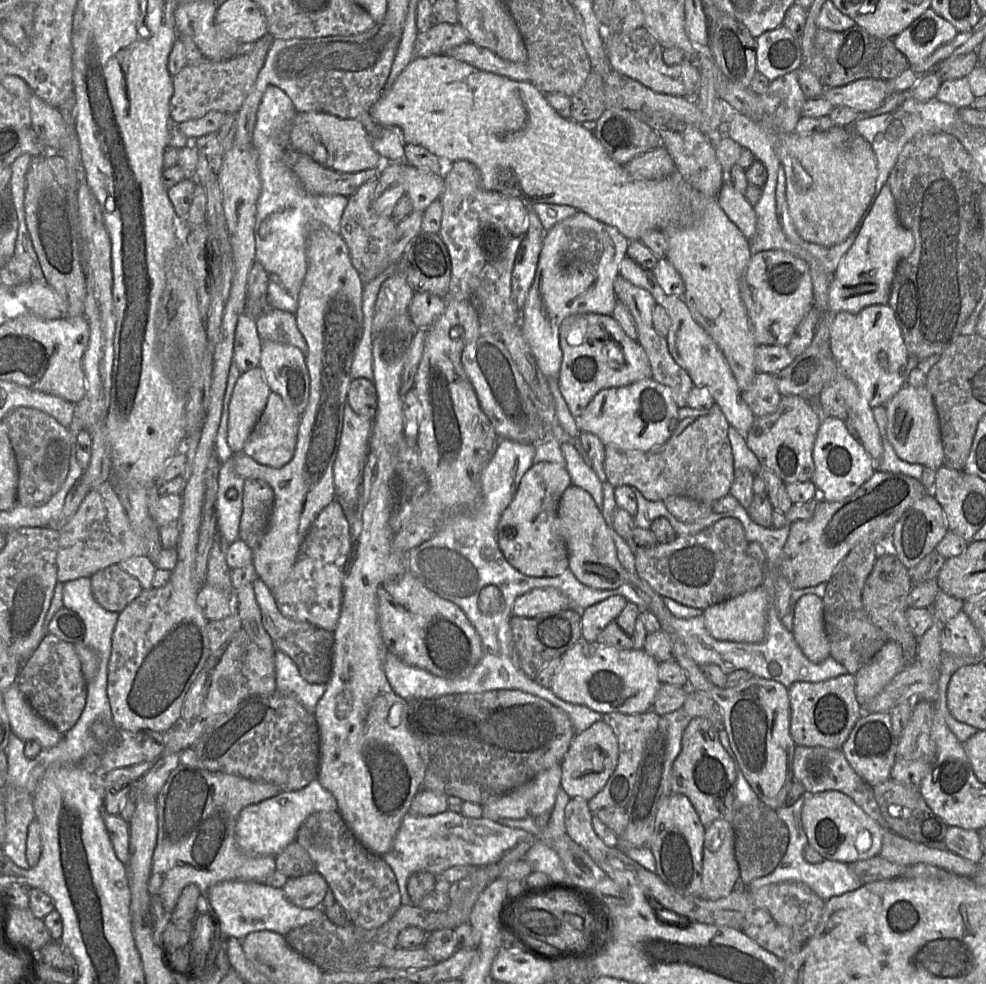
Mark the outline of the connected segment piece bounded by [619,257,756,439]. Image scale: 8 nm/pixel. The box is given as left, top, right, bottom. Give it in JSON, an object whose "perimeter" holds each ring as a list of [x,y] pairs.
{"perimeter":[[[626,257],[621,262],[619,276],[633,285],[647,290],[653,296],[656,303],[666,310],[671,321],[666,336],[671,356],[687,372],[694,386],[707,387],[711,391],[715,405],[721,409],[730,426],[735,428],[746,439],[756,416],[751,408],[743,401],[742,392],[738,388],[737,382],[723,353],[706,331],[693,319],[683,297],[666,295],[652,272],[642,268],[629,257]]]}

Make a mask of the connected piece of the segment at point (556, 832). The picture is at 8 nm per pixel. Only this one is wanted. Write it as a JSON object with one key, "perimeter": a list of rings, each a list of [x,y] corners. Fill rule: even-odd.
{"perimeter":[[[560,787],[555,805],[549,814],[524,819],[501,818],[497,822],[508,828],[519,828],[534,835],[538,841],[553,845],[555,839],[566,833],[565,808],[570,801],[569,795]]]}

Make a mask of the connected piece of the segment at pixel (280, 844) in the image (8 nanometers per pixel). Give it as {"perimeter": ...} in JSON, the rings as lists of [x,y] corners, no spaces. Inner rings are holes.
{"perimeter":[[[314,779],[302,789],[281,792],[272,798],[246,806],[237,820],[236,842],[245,853],[277,856],[294,842],[302,823],[311,814],[320,811],[338,811],[338,805],[335,797],[321,785],[318,779]]]}

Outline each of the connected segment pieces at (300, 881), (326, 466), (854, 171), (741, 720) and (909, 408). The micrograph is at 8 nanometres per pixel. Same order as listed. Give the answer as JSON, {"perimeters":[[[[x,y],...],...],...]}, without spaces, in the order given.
{"perimeters":[[[[316,871],[288,878],[283,887],[286,898],[292,904],[304,909],[322,906],[327,890],[326,880]]],[[[320,226],[313,229],[306,246],[307,272],[298,297],[295,313],[296,323],[303,335],[307,353],[305,356],[309,372],[309,398],[297,433],[297,442],[292,459],[281,468],[261,465],[244,453],[234,453],[235,472],[243,479],[262,479],[274,492],[274,503],[268,529],[254,551],[252,564],[261,579],[273,593],[289,576],[300,545],[312,522],[320,511],[335,499],[333,464],[338,452],[343,422],[344,405],[352,381],[350,368],[363,334],[362,291],[363,282],[351,263],[349,250],[339,233]]],[[[717,66],[717,70],[715,73],[715,89],[718,96],[726,102],[726,107],[728,109],[735,110],[740,114],[748,117],[749,119],[753,120],[754,122],[760,124],[765,129],[769,130],[769,138],[772,141],[772,145],[775,151],[777,158],[779,159],[780,165],[783,167],[784,174],[785,174],[785,194],[786,194],[786,202],[788,205],[789,214],[793,221],[794,227],[799,234],[799,236],[810,243],[818,244],[824,247],[831,247],[837,244],[842,243],[845,241],[851,232],[855,229],[858,222],[860,221],[862,215],[866,211],[872,196],[875,193],[876,189],[876,180],[878,175],[877,170],[877,162],[875,158],[875,154],[871,148],[871,145],[860,135],[855,133],[852,130],[852,127],[839,127],[834,126],[831,129],[818,134],[802,136],[797,134],[795,131],[793,132],[780,132],[775,125],[770,121],[770,116],[766,113],[763,102],[760,99],[759,95],[752,93],[748,88],[739,87],[736,84],[732,83],[719,69]]],[[[637,573],[630,574],[630,585],[656,616],[661,629],[669,636],[674,659],[686,672],[690,690],[706,693],[720,706],[723,713],[724,729],[728,734],[730,746],[744,777],[759,800],[777,811],[784,806],[786,795],[794,780],[793,755],[796,744],[790,734],[788,688],[777,681],[756,676],[752,676],[733,688],[715,686],[691,658],[683,639],[672,629],[670,625],[671,612],[664,603],[663,597],[655,592]]],[[[905,384],[885,405],[887,438],[896,455],[911,464],[938,469],[944,464],[939,418],[931,393],[926,386]]]]}

